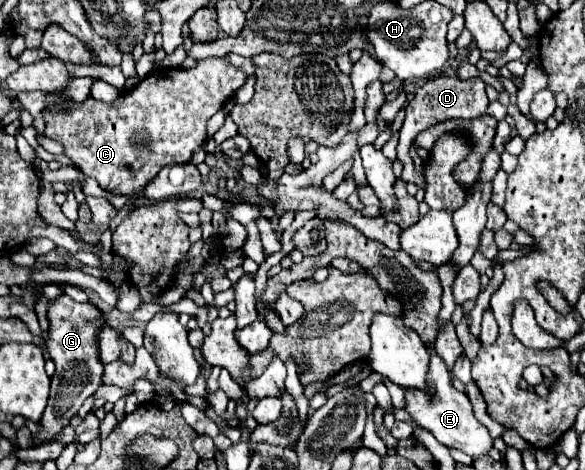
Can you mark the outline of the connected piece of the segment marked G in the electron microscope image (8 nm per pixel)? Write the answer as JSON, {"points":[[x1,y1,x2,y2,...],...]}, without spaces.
{"points":[[62,295,50,303,48,319,50,339,46,341,46,349,52,361,56,363,56,373,52,377,48,405,40,419,42,429,32,435,34,447,54,439,66,425,70,425,70,419,78,415,78,409,84,403,84,399,94,395,96,389,102,385,104,371,104,365,98,359,98,343,94,343,94,335,100,331,100,327,106,325,106,321,104,315,92,303,76,303,68,295]]}

